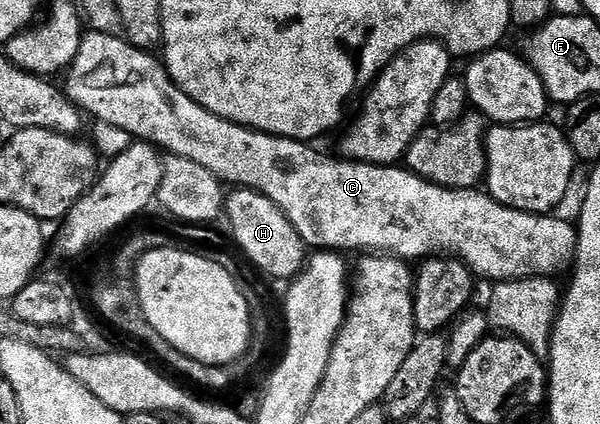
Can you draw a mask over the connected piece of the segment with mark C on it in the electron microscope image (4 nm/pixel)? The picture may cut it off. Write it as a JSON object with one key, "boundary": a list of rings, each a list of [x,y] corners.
{"boundary":[[[87,33],[73,64],[65,71],[64,89],[78,107],[99,123],[122,128],[134,140],[149,142],[166,154],[193,160],[208,168],[208,172],[212,172],[223,184],[231,182],[231,187],[246,187],[262,193],[279,206],[307,247],[318,252],[377,252],[403,260],[425,260],[441,252],[458,258],[479,279],[491,278],[494,284],[515,282],[517,278],[565,275],[573,267],[574,253],[578,247],[578,232],[573,221],[565,222],[562,218],[554,218],[558,216],[533,214],[505,206],[478,188],[453,190],[447,186],[437,186],[435,182],[429,182],[427,178],[421,178],[398,164],[379,166],[377,162],[329,158],[313,150],[310,142],[279,138],[276,134],[250,130],[247,126],[229,122],[188,97],[170,79],[165,65],[159,59],[157,62],[154,56],[133,46],[125,37]]]}

